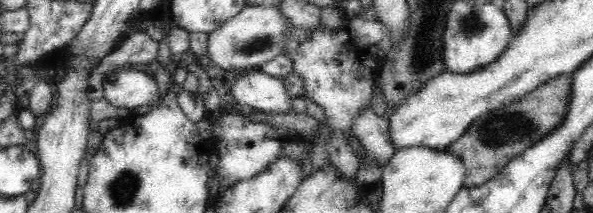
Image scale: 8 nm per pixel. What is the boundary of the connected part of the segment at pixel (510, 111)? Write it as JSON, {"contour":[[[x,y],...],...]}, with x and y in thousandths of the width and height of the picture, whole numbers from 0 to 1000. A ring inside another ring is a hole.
{"contour":[[[946,347],[922,390],[892,427],[879,465],[813,535],[786,601],[784,629],[762,667],[752,709],[776,746],[782,775],[781,873],[811,873],[826,850],[845,793],[879,732],[906,662],[939,606],[960,526],[960,479],[968,441],[968,357]]]}

